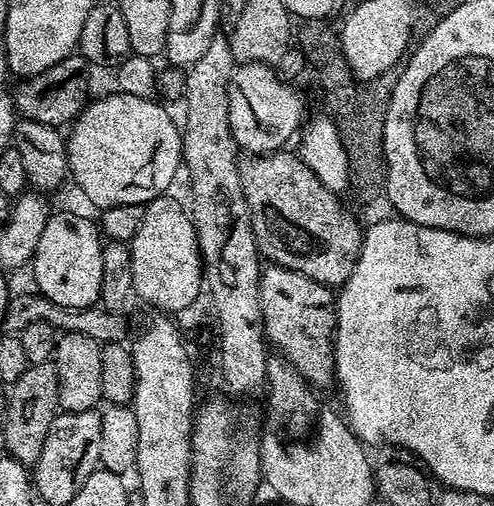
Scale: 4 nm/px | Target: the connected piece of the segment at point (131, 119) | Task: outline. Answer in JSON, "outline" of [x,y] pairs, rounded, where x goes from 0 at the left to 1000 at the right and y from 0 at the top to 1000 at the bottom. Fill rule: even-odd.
{"outline":[[[227,180],[221,192],[202,192],[196,196],[180,198],[178,206],[170,209],[170,215],[156,225],[152,239],[144,241],[142,257],[134,271],[136,289],[136,316],[138,338],[144,356],[154,356],[158,372],[170,379],[170,389],[186,405],[196,405],[196,415],[209,417],[223,409],[239,409],[241,405],[298,405],[316,389],[330,389],[342,379],[340,374],[348,366],[348,356],[356,350],[356,340],[366,340],[368,334],[368,255],[344,225],[332,217],[334,209],[326,206],[322,198],[304,192],[281,192],[279,188],[255,188],[241,180]]]}

